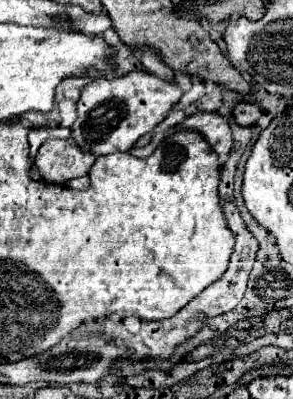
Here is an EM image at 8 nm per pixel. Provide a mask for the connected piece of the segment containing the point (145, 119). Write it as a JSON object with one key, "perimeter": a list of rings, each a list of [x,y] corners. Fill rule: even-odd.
{"perimeter":[[[134,71],[118,79],[96,79],[82,89],[76,107],[78,117],[72,123],[72,139],[94,155],[130,151],[142,135],[150,133],[168,115],[180,95],[178,83],[166,83],[146,71]]]}

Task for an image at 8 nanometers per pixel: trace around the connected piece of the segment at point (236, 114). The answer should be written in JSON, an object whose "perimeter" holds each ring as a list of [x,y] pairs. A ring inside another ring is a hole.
{"perimeter":[[[240,103],[240,105],[236,105],[236,109],[232,111],[234,121],[236,121],[238,125],[242,125],[242,127],[254,127],[256,121],[260,119],[260,115],[262,115],[260,107],[256,107],[256,105],[252,105],[252,103]]]}

